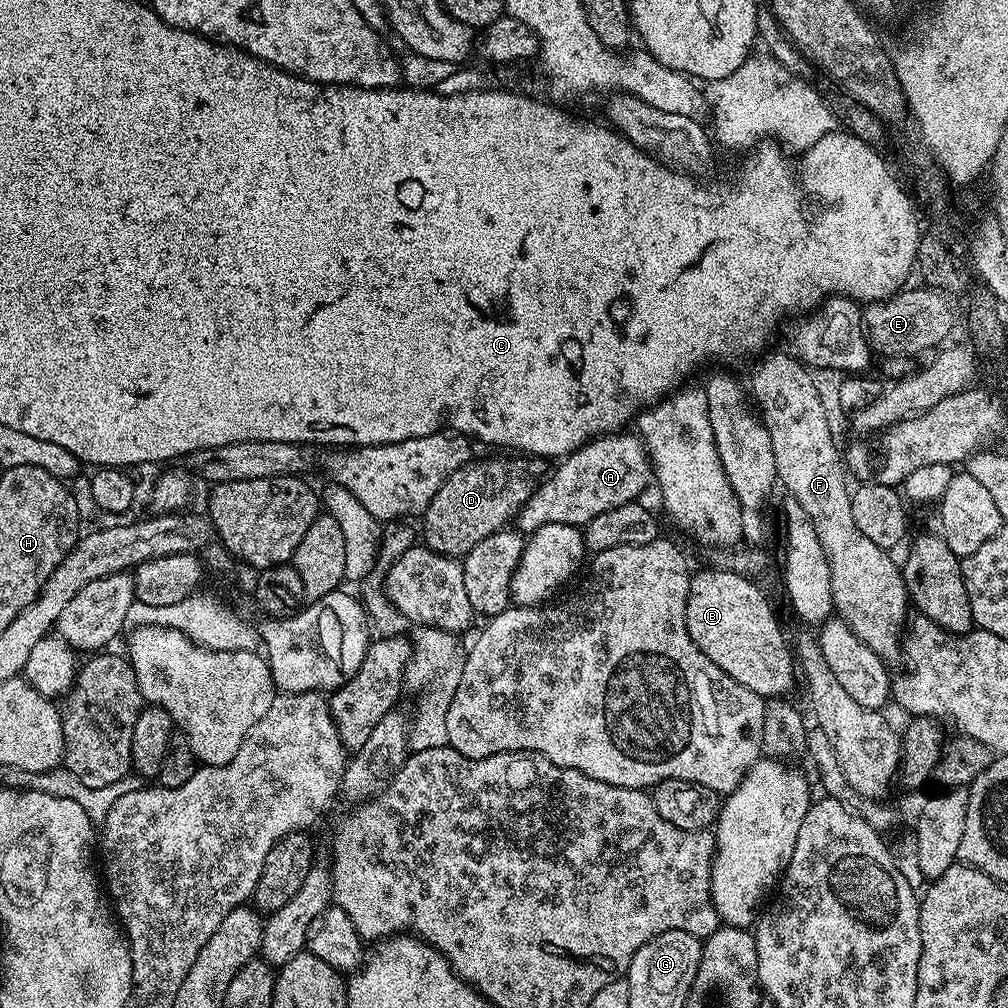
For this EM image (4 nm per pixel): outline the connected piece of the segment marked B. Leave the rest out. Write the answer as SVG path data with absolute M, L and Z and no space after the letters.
M723 566L708 568L705 572L693 571L688 582L686 630L690 634L694 646L698 646L698 650L702 650L702 654L706 654L706 658L710 658L710 662L714 662L714 666L718 666L718 670L730 674L730 678L734 678L734 682L754 690L754 694L759 696L780 698L788 694L784 692L788 692L792 688L794 653L786 639L786 632L784 636L783 630L780 629L779 618L772 613L772 608L768 605L763 590L756 583L755 579L737 572L729 572Z

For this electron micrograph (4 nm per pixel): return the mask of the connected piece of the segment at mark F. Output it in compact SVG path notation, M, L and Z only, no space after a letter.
M765 351L759 357L761 360L753 366L752 377L746 384L770 434L777 481L781 485L784 483L787 495L796 500L798 506L802 506L802 510L806 510L814 526L814 534L826 554L826 562L830 568L832 607L835 615L844 620L846 626L854 630L854 634L858 634L858 638L862 638L862 642L866 642L870 650L874 650L874 654L881 656L885 662L891 661L891 656L901 655L902 637L905 635L906 621L910 616L910 601L901 565L897 561L895 564L885 549L874 546L874 542L870 542L870 538L866 538L866 534L862 534L862 530L854 526L852 492L844 481L846 468L842 463L842 452L841 449L840 452L836 449L836 444L832 441L832 424L828 421L828 408L820 397L819 386L812 381L813 373L800 361L788 355L787 351L767 352Z

